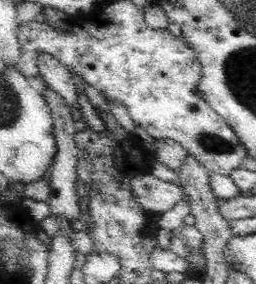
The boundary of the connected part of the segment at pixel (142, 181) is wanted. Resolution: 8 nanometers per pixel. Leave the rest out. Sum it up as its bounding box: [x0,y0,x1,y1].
[131,172,186,215]

